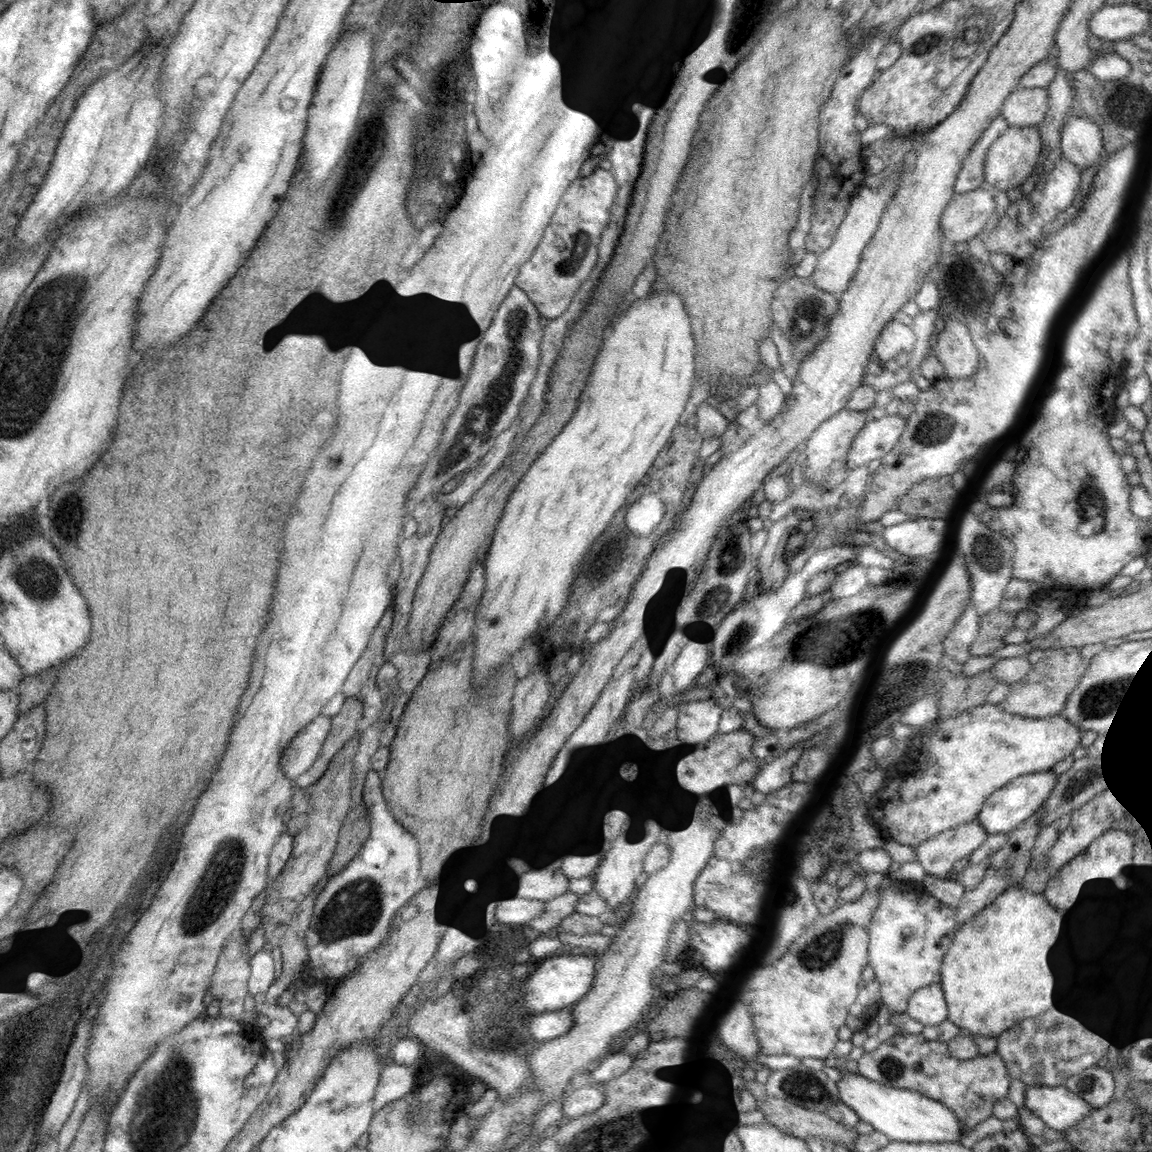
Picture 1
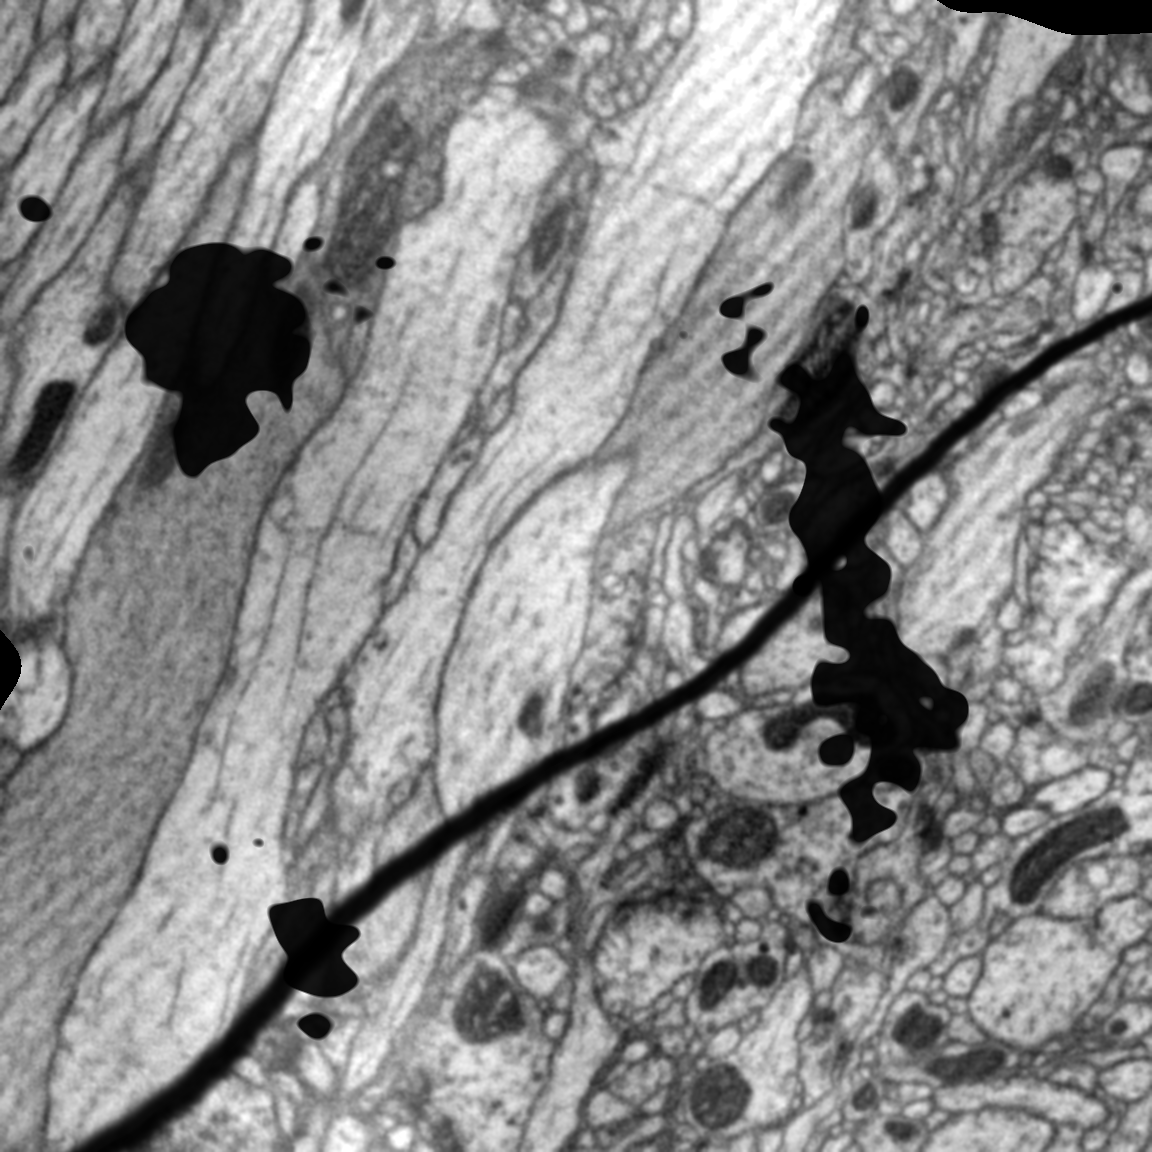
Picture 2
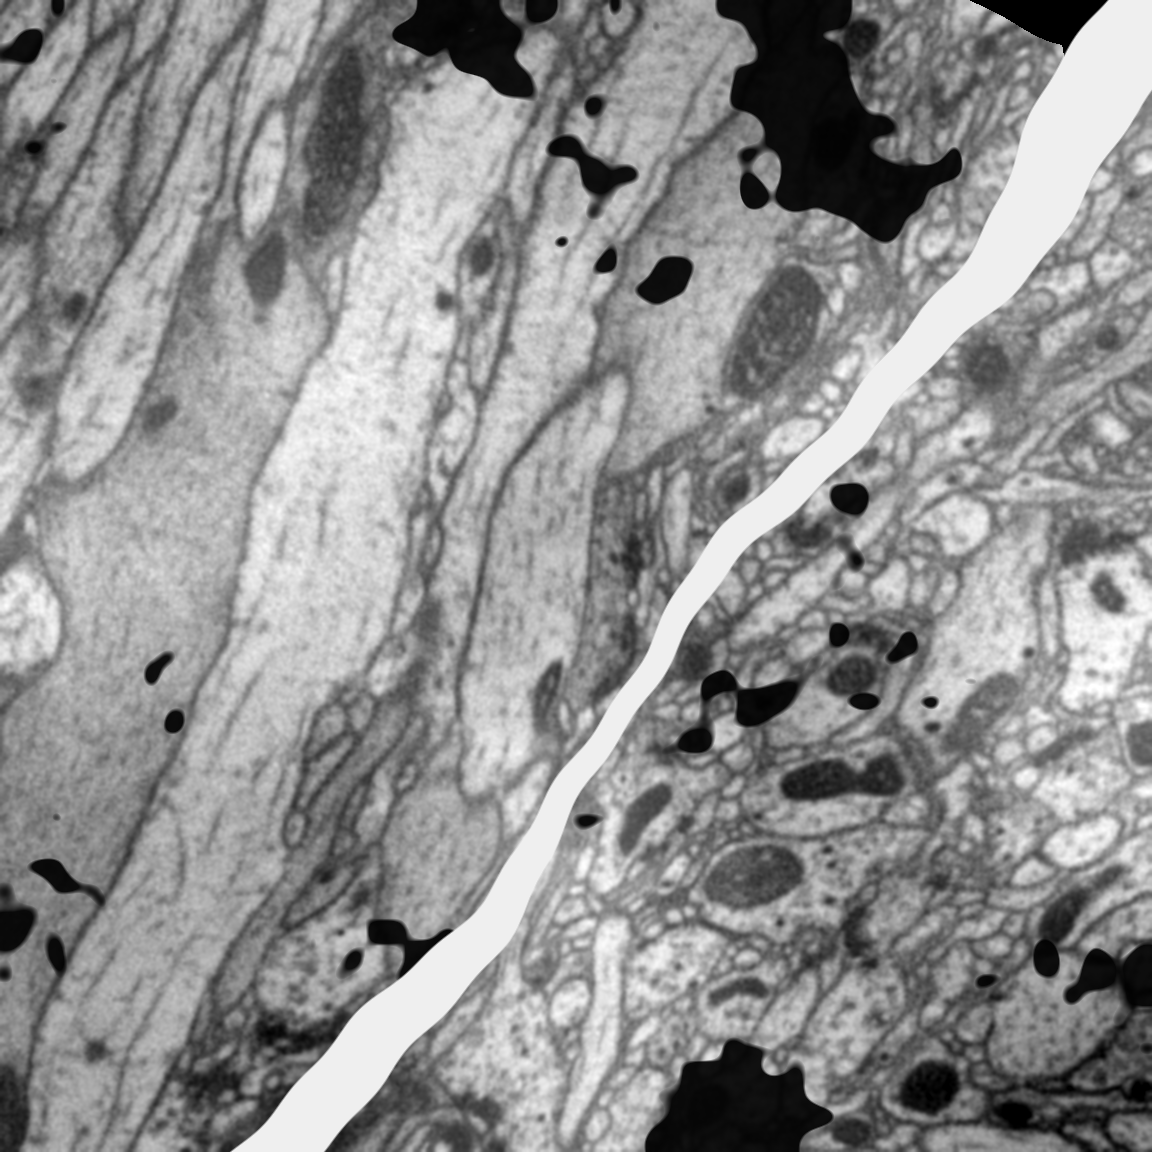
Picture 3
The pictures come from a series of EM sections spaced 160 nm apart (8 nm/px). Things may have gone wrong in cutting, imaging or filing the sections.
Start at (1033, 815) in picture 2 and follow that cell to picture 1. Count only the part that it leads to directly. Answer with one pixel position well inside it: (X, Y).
(937, 856)

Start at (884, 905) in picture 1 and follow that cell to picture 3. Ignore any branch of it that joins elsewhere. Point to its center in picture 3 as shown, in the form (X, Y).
(951, 977)

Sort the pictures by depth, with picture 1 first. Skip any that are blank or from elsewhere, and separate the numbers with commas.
1, 3, 2

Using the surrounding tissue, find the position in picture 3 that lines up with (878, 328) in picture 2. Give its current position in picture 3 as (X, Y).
(837, 295)

